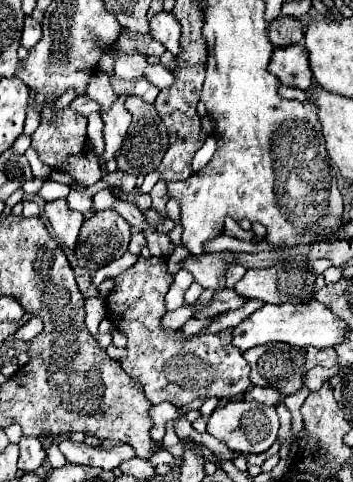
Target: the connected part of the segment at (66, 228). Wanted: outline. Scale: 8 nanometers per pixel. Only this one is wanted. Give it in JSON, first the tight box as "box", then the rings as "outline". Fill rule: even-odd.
{"box":[45,199,85,251],"outline":[[[57,199],[57,201],[51,201],[45,205],[45,215],[47,215],[57,239],[61,239],[61,243],[73,251],[77,245],[79,229],[85,221],[83,213],[69,209],[65,199]]]}

